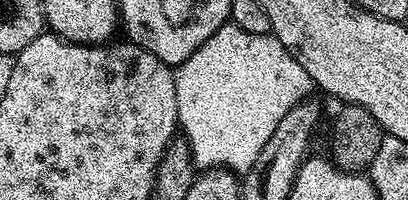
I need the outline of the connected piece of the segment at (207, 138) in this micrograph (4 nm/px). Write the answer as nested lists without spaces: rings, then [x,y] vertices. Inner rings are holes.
[[[231,21],[216,30],[202,46],[194,49],[194,53],[190,53],[190,57],[175,68],[174,74],[174,93],[180,114],[178,127],[192,148],[193,164],[200,169],[212,169],[217,165],[228,169],[251,167],[256,153],[266,141],[270,141],[270,133],[278,129],[278,121],[282,121],[282,117],[286,117],[294,105],[309,98],[314,91],[312,78],[306,69],[298,65],[296,58],[275,35],[246,33],[246,29]],[[248,135],[257,135],[258,138],[251,143]]]

